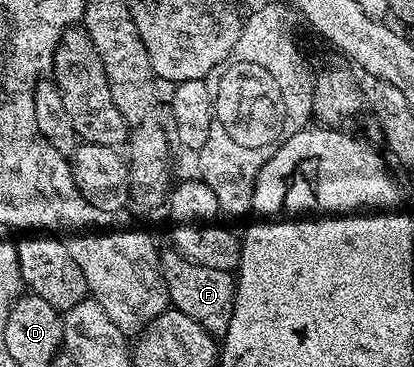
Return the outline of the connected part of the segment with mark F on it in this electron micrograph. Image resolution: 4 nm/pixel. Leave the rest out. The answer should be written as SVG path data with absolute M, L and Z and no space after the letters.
M176 248L160 254L161 273L165 277L165 286L169 292L169 304L172 308L183 311L183 315L191 315L195 323L199 323L209 333L223 335L231 323L233 300L235 299L235 277L232 272L208 269L190 261Z

